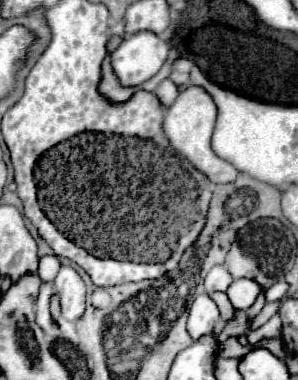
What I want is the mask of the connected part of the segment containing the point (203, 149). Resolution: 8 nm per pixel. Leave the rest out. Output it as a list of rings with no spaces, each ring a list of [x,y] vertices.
[[[188,86],[184,92],[178,94],[176,102],[166,110],[166,116],[164,116],[164,122],[162,122],[162,132],[168,138],[170,146],[178,154],[182,154],[196,170],[206,174],[206,178],[210,182],[228,184],[228,182],[236,180],[238,170],[212,152],[210,136],[212,136],[212,130],[214,130],[214,122],[216,122],[216,104],[214,104],[214,100],[210,100],[208,92],[202,92],[202,88]]]

